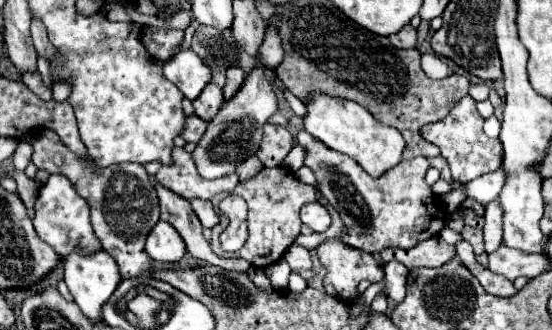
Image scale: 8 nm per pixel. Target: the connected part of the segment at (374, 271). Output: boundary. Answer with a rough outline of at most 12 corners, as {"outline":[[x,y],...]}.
{"outline":[[328,239],[316,247],[326,293],[358,303],[356,285],[384,277],[360,249]]}

